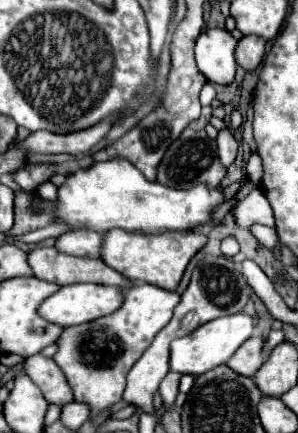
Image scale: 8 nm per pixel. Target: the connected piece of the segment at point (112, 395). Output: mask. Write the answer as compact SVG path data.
M136 283L128 289L126 299L116 313L64 329L58 339L58 353L54 355L54 361L64 371L72 387L74 401L88 403L92 407L90 417L108 411L114 403L122 401L128 371L152 343L156 333L172 319L172 311L178 303L180 295L176 291L166 291L150 283Z

